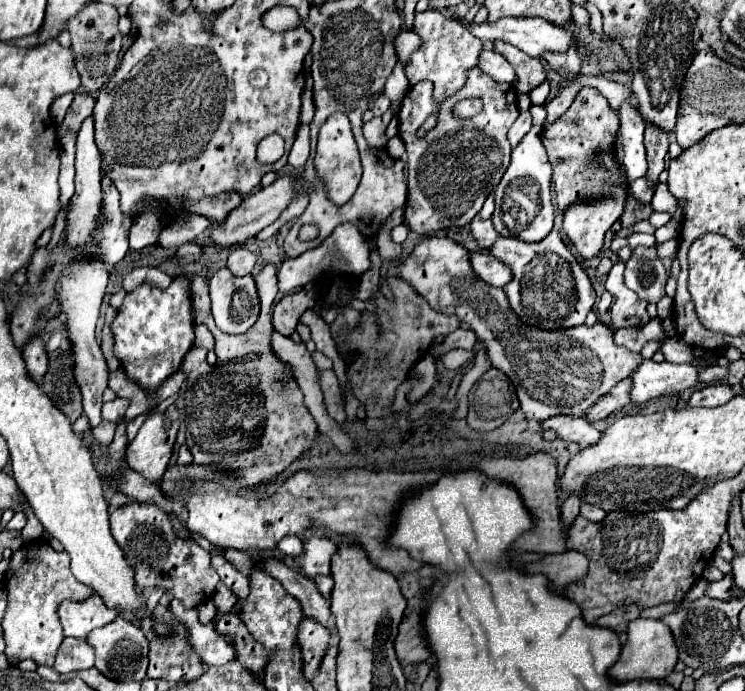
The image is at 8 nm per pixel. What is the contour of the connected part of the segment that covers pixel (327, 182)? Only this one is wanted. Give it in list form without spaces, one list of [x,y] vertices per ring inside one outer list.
[[[333,113],[326,119],[318,134],[314,165],[318,176],[326,187],[326,195],[334,205],[344,205],[356,193],[362,177],[362,166],[357,144],[352,137],[352,129],[348,125],[348,117],[344,113]]]

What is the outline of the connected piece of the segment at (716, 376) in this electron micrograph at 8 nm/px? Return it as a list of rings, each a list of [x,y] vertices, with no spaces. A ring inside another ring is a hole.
[[[712,367],[712,369],[704,369],[702,373],[698,373],[698,383],[716,383],[716,381],[724,381],[728,377],[728,367]]]

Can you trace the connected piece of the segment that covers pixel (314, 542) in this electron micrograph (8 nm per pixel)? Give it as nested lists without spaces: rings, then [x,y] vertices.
[[[320,531],[308,535],[304,541],[304,555],[298,559],[300,569],[312,579],[314,575],[330,575],[330,559],[336,545]]]

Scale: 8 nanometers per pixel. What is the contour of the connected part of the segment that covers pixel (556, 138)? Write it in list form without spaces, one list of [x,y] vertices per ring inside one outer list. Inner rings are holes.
[[[584,87],[576,95],[572,107],[552,125],[542,129],[540,139],[554,167],[552,183],[560,209],[572,205],[572,201],[580,201],[580,197],[594,197],[596,193],[608,193],[614,181],[620,183],[624,179],[618,163],[614,167],[614,157],[598,157],[598,149],[604,151],[614,143],[618,129],[620,129],[620,121],[616,111],[592,87]]]

